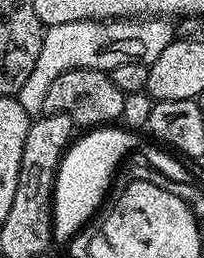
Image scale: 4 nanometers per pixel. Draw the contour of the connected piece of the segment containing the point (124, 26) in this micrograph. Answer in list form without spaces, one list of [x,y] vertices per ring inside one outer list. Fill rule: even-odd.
[[[150,17],[149,19],[111,19],[109,21],[73,21],[51,25],[43,32],[40,55],[36,55],[36,67],[32,67],[32,75],[24,82],[24,87],[16,94],[16,100],[24,107],[27,115],[38,115],[46,109],[48,87],[73,69],[97,69],[109,71],[124,64],[140,64],[149,67],[160,59],[164,47],[168,47],[176,40],[176,33],[169,20],[165,17]]]

